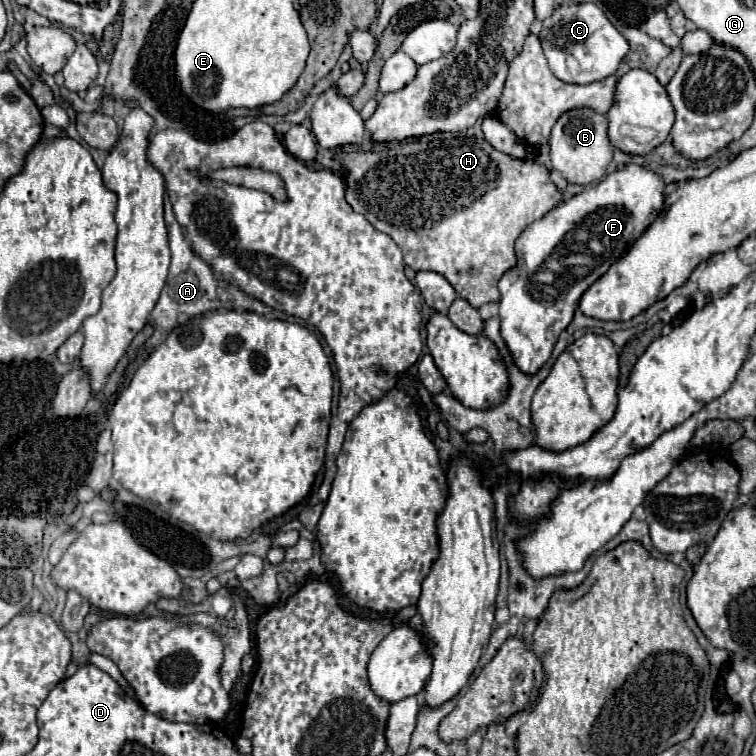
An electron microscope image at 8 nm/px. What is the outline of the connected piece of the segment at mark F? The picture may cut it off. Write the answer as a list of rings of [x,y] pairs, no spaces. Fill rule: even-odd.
[[[628,164],[608,174],[598,186],[588,188],[586,192],[576,194],[566,202],[560,202],[544,218],[522,230],[514,246],[516,266],[510,268],[498,282],[502,294],[500,298],[502,338],[510,346],[514,362],[518,362],[520,370],[526,370],[526,374],[534,374],[534,370],[540,370],[540,366],[550,358],[558,334],[566,330],[568,324],[572,322],[578,300],[586,292],[586,288],[590,288],[610,268],[610,264],[614,264],[632,246],[632,242],[646,230],[646,226],[650,226],[650,222],[662,212],[664,188],[666,184],[656,172],[644,166]],[[546,260],[556,260],[558,264],[556,278],[534,278],[534,272],[538,272],[538,268]]]

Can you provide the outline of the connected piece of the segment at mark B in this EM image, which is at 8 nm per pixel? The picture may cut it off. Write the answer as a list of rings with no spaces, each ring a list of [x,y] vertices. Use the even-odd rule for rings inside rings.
[[[578,108],[570,110],[560,116],[560,120],[552,128],[550,136],[550,158],[552,158],[552,168],[558,170],[570,184],[592,184],[600,180],[606,174],[608,164],[612,162],[612,146],[606,134],[606,116],[596,114],[594,110],[588,108]]]

